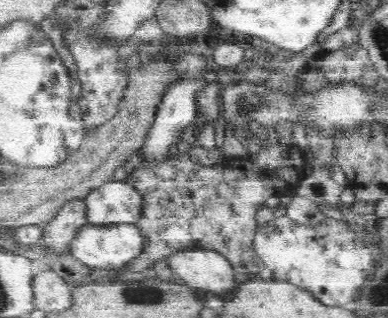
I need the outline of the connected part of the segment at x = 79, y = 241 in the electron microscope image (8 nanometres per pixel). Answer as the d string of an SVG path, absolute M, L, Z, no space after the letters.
M115 224L106 227L84 225L72 242L72 256L95 269L104 268L106 272L126 270L130 263L145 251L145 235L141 228L134 224Z

